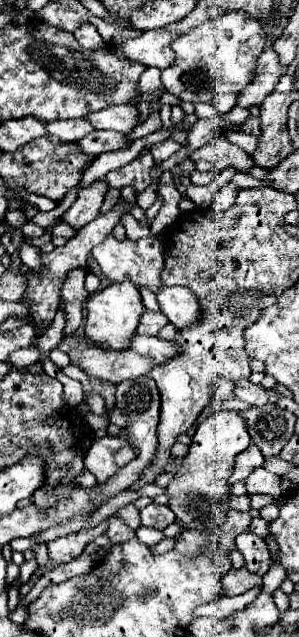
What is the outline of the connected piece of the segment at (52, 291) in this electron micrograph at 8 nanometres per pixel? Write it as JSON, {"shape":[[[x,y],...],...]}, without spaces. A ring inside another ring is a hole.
{"shape":[[[121,199],[117,207],[113,207],[113,209],[107,211],[107,213],[97,215],[97,219],[93,219],[93,221],[87,223],[85,227],[81,227],[81,229],[77,231],[77,235],[75,235],[73,239],[69,239],[67,245],[57,247],[55,251],[41,255],[41,259],[43,259],[43,263],[45,263],[41,277],[39,277],[39,275],[33,275],[31,271],[27,271],[27,275],[29,275],[29,291],[25,293],[25,299],[29,301],[29,315],[33,317],[35,329],[45,329],[45,327],[53,321],[53,317],[55,317],[55,313],[57,313],[57,309],[59,309],[61,283],[65,281],[67,271],[71,271],[71,269],[75,269],[75,267],[85,267],[87,255],[91,253],[91,249],[93,249],[95,245],[99,245],[107,235],[111,235],[113,227],[121,223],[121,217],[123,217],[125,213],[131,213],[131,207],[133,207],[131,201]]]}

